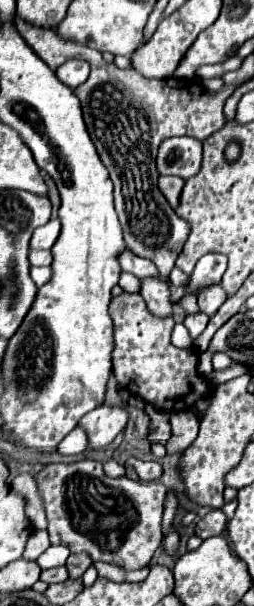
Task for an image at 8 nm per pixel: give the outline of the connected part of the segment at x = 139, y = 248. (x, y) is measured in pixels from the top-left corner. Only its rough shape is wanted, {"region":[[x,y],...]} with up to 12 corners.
{"region":[[18,17],[76,87],[126,247],[168,279],[190,227],[158,189],[164,139],[206,141],[234,87],[144,79]]}

